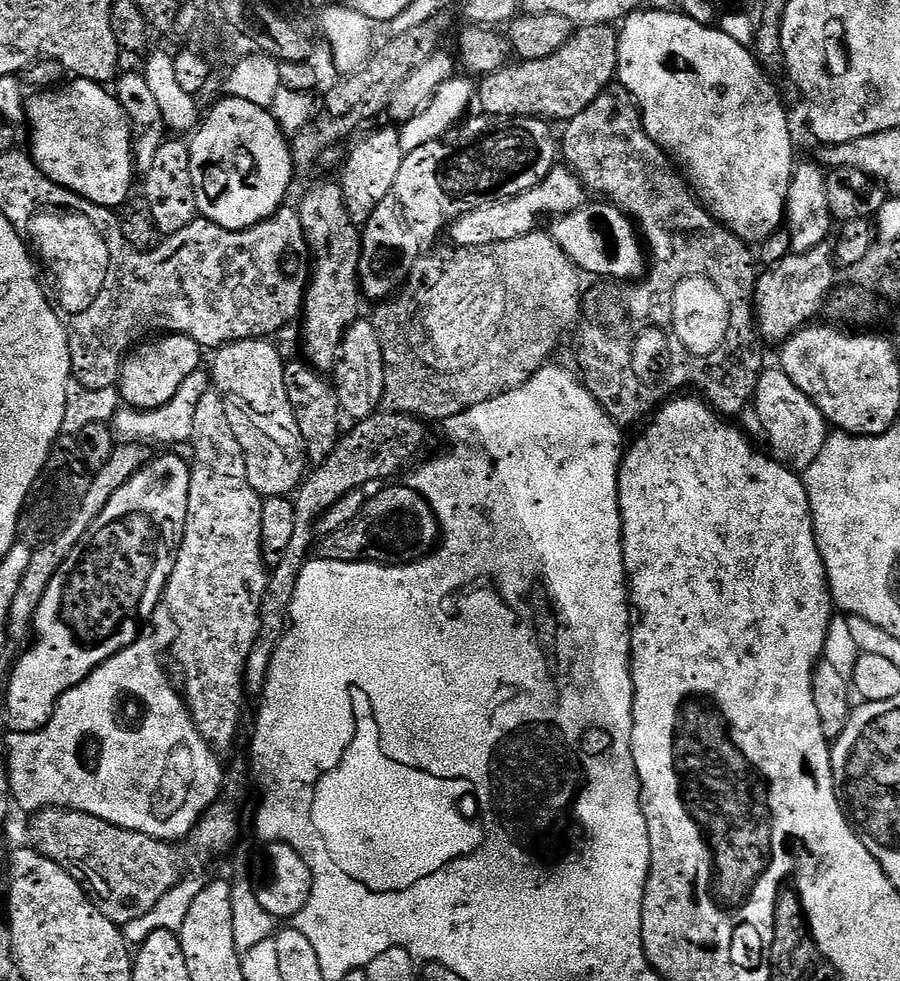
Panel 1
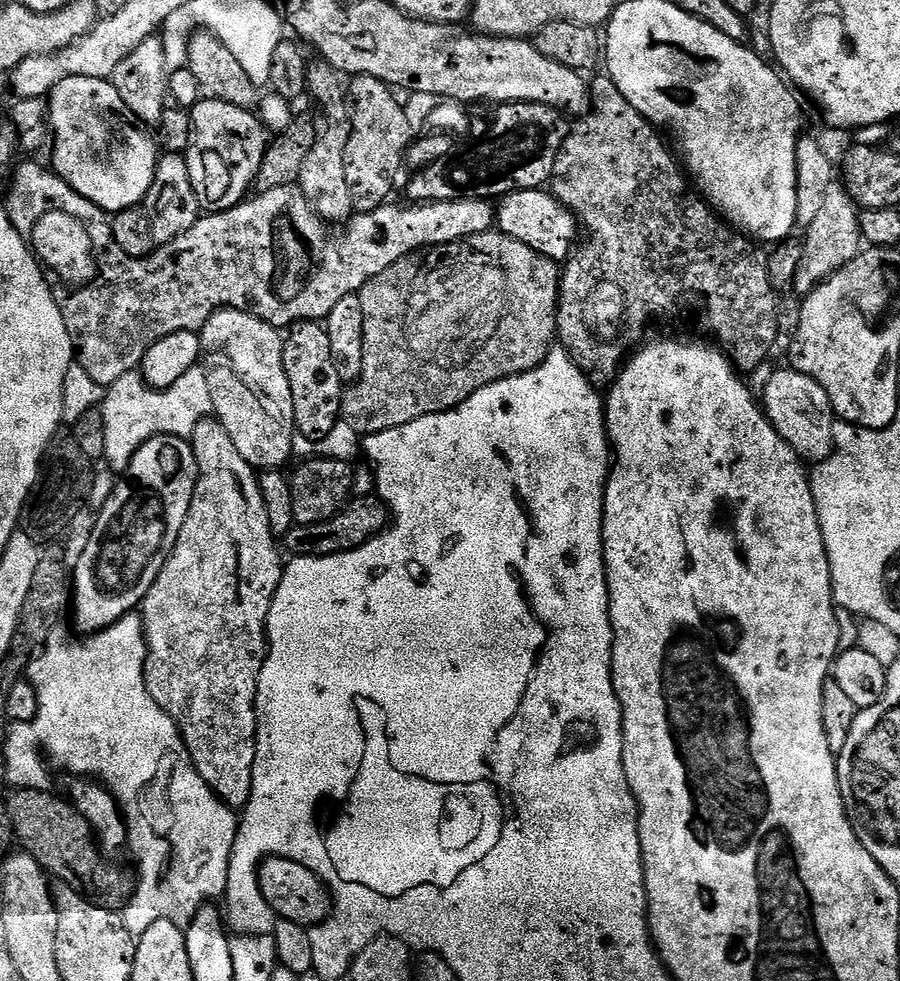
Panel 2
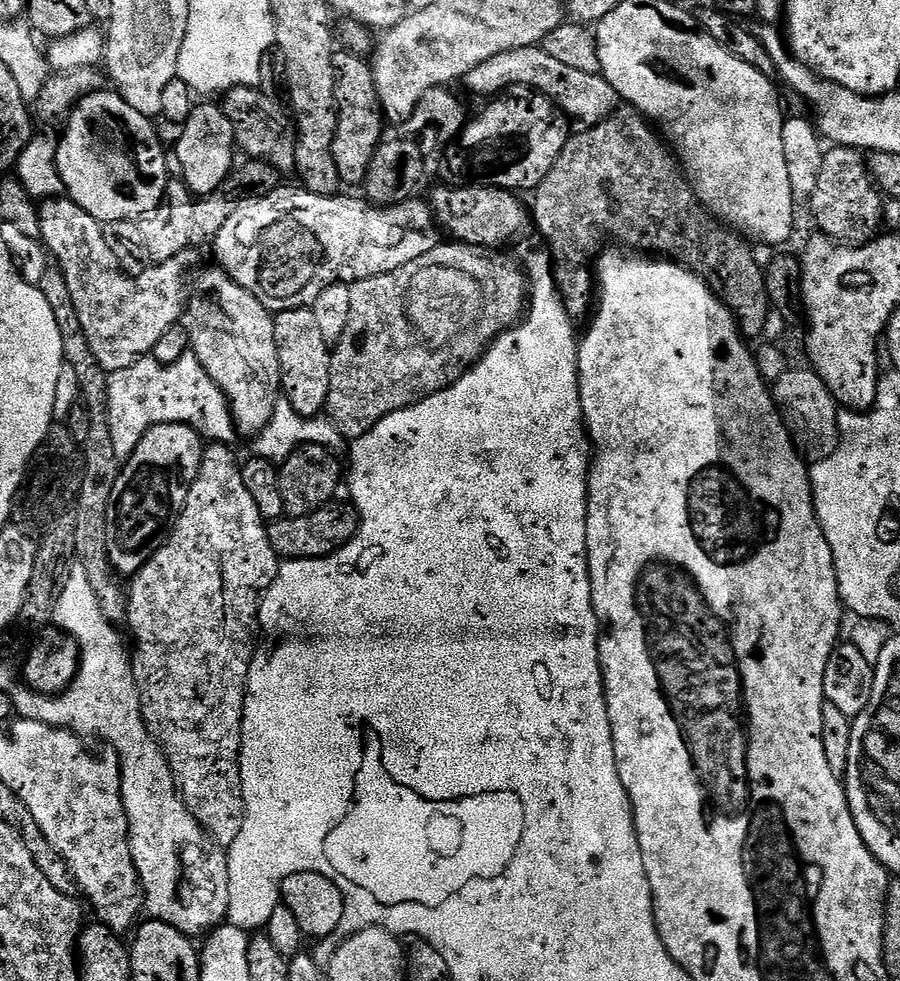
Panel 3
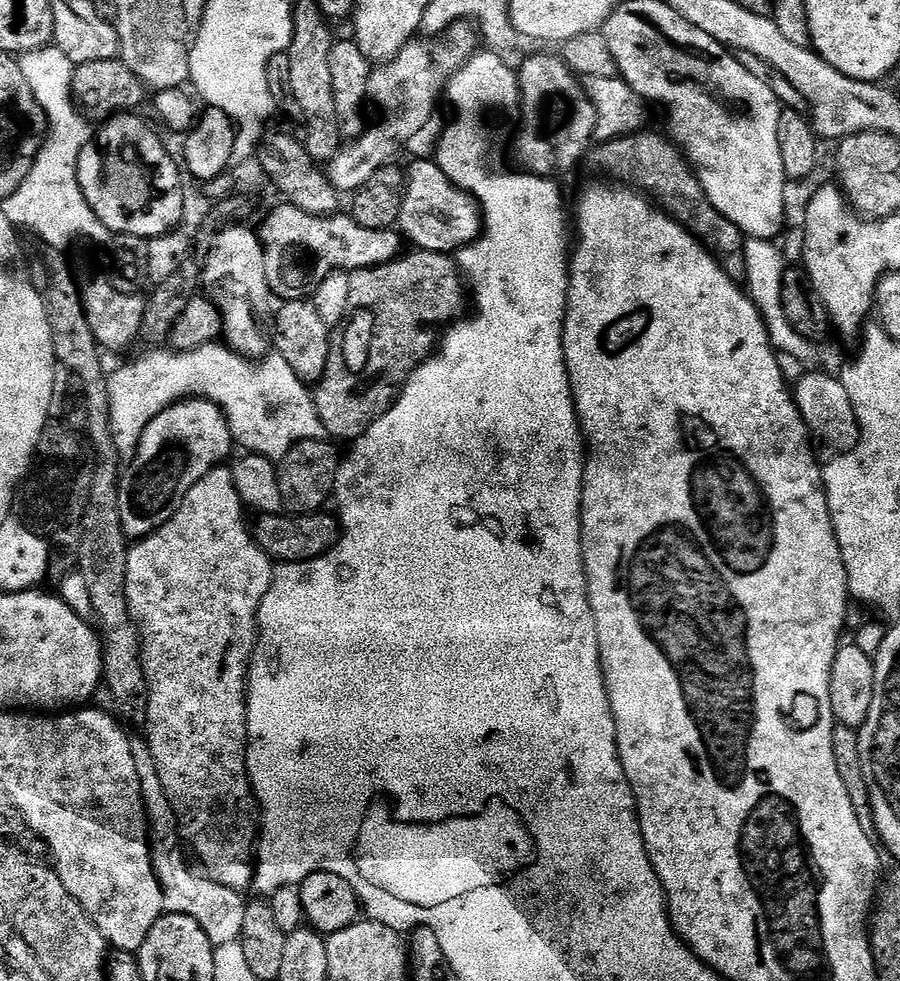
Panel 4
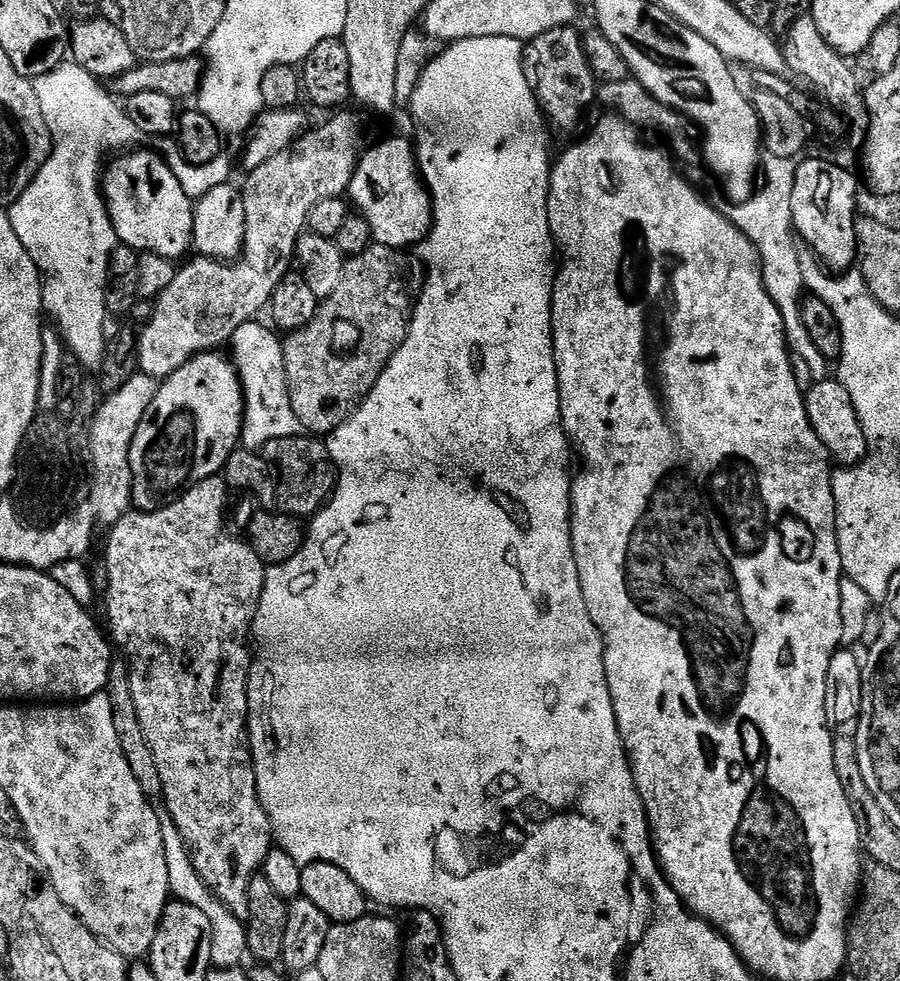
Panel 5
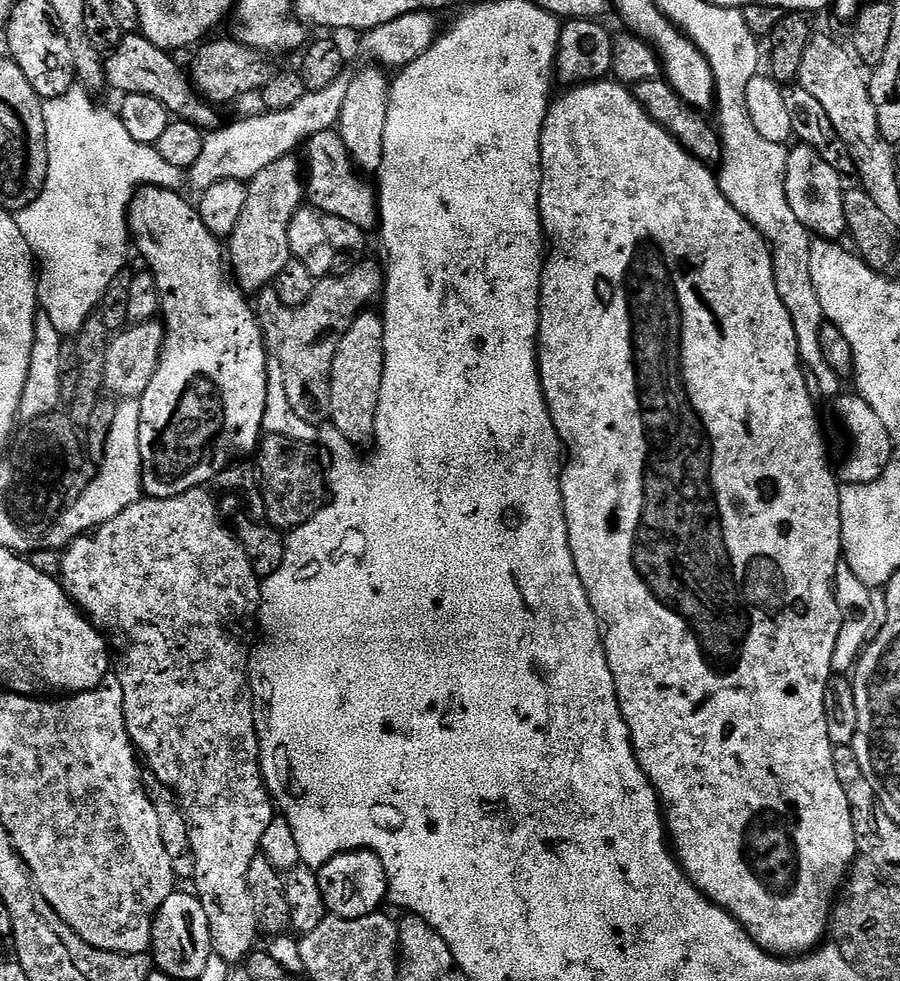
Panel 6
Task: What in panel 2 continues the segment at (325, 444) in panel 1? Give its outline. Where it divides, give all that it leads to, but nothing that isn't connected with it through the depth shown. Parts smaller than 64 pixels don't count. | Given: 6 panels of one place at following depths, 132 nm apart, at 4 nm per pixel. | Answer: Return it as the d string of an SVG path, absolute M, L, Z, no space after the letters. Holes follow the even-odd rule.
M305 320L287 333L284 341L284 369L290 380L290 394L294 398L296 431L301 436L319 441L342 418L345 381L334 366L334 354L330 354L330 338L327 327L314 320Z

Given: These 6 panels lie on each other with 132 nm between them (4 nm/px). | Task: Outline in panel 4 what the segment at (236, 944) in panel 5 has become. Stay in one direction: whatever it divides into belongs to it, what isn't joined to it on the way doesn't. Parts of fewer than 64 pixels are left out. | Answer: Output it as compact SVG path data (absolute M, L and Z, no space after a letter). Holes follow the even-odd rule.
M136 742L132 745L132 753L138 766L138 778L140 779L140 789L144 795L144 807L154 825L150 832L152 865L164 891L165 913L186 914L190 918L194 918L194 922L198 922L198 926L202 926L202 930L206 930L206 934L214 946L239 941L242 934L245 897L241 893L208 879L207 875L195 876L188 869L187 862L176 853L178 828L174 823L172 807L168 804L166 794L162 790L162 782L158 778L158 770L152 757L152 751L148 748L147 743L140 742L139 744Z

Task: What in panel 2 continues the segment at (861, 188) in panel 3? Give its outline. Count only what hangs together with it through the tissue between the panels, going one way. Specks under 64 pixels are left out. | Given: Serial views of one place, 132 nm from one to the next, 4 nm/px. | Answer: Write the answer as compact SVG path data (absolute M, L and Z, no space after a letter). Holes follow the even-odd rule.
M833 182L824 196L823 207L815 219L805 229L803 250L800 264L792 288L800 298L809 296L823 282L829 280L844 265L848 265L862 250L860 208L853 202L847 187L840 182Z

